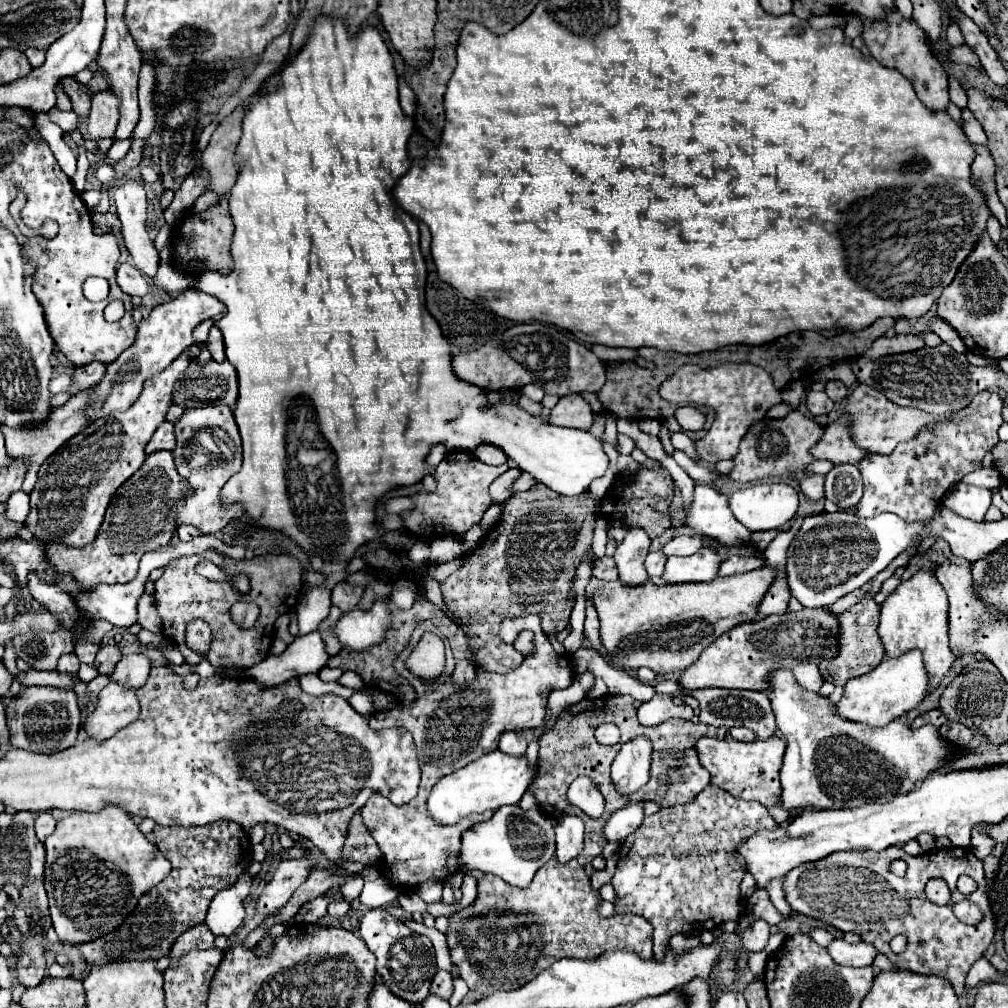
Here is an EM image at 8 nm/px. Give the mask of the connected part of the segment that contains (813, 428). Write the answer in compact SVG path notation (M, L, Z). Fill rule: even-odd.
M791 411L785 419L763 419L759 423L755 423L747 435L741 441L739 453L735 455L735 469L731 471L729 479L737 481L737 483L751 483L751 481L761 481L767 477L781 477L781 479L789 479L789 477L797 477L803 493L817 501L823 497L823 475L805 475L799 473L805 465L813 463L815 457L809 453L809 449L819 441L819 437L823 435L823 427L817 425L811 417L799 413L799 411Z

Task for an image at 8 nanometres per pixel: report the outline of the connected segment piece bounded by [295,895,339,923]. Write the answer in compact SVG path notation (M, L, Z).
M323 895L323 897L317 897L309 903L305 903L297 915L295 915L295 921L297 923L317 923L325 913L327 913L327 903L329 899L339 899L339 895Z

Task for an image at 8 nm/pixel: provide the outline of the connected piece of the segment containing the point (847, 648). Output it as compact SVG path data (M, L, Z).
M873 599L859 601L857 605L853 605L845 613L841 613L839 615L839 623L841 623L841 647L839 647L839 655L835 659L831 659L831 661L819 663L821 677L825 681L831 681L833 685L845 685L849 679L873 671L883 661L883 657L885 657L883 643L881 643L879 635L877 635L879 605Z

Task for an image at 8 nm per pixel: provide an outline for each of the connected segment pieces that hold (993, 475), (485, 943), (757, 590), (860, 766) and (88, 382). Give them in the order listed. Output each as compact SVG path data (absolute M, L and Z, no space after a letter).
M993 465L981 467L973 473L969 473L967 477L963 477L963 483L969 483L969 485L973 485L975 481L985 481L985 487L993 487L993 489L999 489L1003 485L1003 479L999 477L999 471Z
M553 857L535 873L533 883L525 889L511 887L501 877L483 875L477 881L477 891L477 899L469 909L449 915L449 929L445 937L451 951L451 963L457 967L459 977L469 985L471 991L477 991L481 995L493 993L497 989L519 989L527 981L535 979L543 969L547 969L547 965L553 965L563 957L595 959L603 951L613 949L631 949L643 959L653 957L653 929L643 917L615 915L603 919L597 915L597 905L601 901L599 891L591 889L591 881L577 859L559 863Z
M763 565L755 571L741 573L741 575L729 575L729 577L717 575L711 583L655 585L649 581L647 585L639 585L639 587L625 587L621 583L615 583L615 587L611 587L611 583L605 583L595 591L593 603L601 621L601 641L611 653L611 665L623 671L649 667L657 675L677 673L679 669L687 669L699 659L701 651L723 631L729 631L731 627L743 621L755 621L759 605L765 593L769 591L769 587L773 585L775 577L777 577L775 567Z
M779 669L771 675L771 691L767 691L767 697L773 705L779 733L787 741L781 767L781 801L785 811L789 811L789 817L797 817L797 813L805 809L847 809L875 801L887 803L897 795L909 793L915 783L925 781L927 775L941 771L939 765L943 765L943 757L951 757L951 745L943 741L941 733L933 725L923 725L913 731L909 725L899 721L891 721L885 727L869 727L835 717L833 703L797 685L789 669Z
M93 361L93 363L83 365L83 367L75 367L75 371L71 373L71 387L69 387L67 393L75 395L75 393L79 393L83 389L89 389L91 385L99 383L105 375L105 367L107 365L103 365L99 361Z

